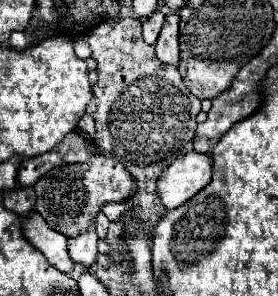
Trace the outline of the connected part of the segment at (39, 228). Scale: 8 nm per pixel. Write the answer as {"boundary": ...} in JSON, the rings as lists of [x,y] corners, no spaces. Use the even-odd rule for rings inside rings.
{"boundary":[[[37,212],[23,218],[23,234],[57,270],[69,274],[75,268],[75,262],[71,262],[71,256],[67,254],[67,236],[47,226]]]}

